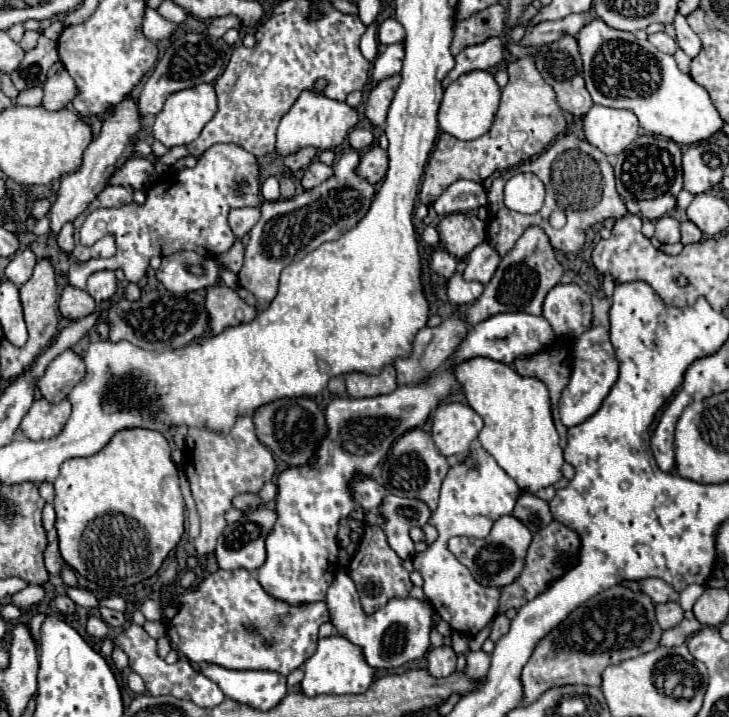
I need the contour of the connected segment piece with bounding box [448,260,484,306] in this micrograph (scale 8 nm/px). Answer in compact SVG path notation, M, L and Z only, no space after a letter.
M460 260L456 274L448 280L448 300L450 300L450 304L456 304L456 306L464 306L464 304L474 302L476 298L480 298L480 294L484 290L484 286L480 282L466 282L466 280L462 280L465 266L466 262Z

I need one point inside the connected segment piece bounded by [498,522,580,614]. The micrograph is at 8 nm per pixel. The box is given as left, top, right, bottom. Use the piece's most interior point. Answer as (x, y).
(555, 550)

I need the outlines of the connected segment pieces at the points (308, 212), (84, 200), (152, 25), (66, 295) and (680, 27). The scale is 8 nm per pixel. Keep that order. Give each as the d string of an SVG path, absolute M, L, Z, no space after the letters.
M350 150L334 164L334 176L324 184L312 190L304 190L302 194L290 200L264 202L260 206L262 218L250 230L250 240L244 254L244 266L238 274L240 286L248 288L256 296L258 310L264 310L274 300L278 292L280 272L290 262L304 258L308 252L316 250L320 244L328 240L338 240L346 230L354 228L358 224L358 208L360 208L360 220L364 218L374 200L376 190L370 182L358 176L356 172L358 164L360 154L356 150Z
M126 98L122 104L118 104L114 108L112 116L108 116L104 120L100 136L94 138L92 144L84 152L82 166L76 172L64 176L62 182L60 182L60 190L58 190L56 202L52 204L50 214L48 214L48 218L50 218L50 232L52 234L58 234L60 228L66 222L74 222L86 210L86 206L98 196L98 192L106 186L106 180L130 158L130 154L134 152L132 150L132 142L134 142L134 136L140 130L140 124L142 124L142 118L138 116L138 106L130 98Z
M146 8L144 14L144 24L142 24L142 32L146 36L150 36L150 40L158 42L158 40L168 40L176 34L176 30L180 28L180 24L174 24L166 18L162 18L154 8Z
M66 286L58 300L60 314L68 320L80 320L88 314L94 314L94 298L86 290L78 290L74 286Z
M676 16L674 20L674 28L676 28L676 40L678 40L678 46L690 56L694 58L700 50L702 50L702 42L700 38L694 34L694 30L688 26L686 22L686 16Z

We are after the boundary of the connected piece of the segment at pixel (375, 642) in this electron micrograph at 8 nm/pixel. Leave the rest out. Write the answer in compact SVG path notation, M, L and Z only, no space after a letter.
M346 568L336 572L334 582L328 588L326 604L332 614L332 624L338 628L338 634L346 636L350 642L358 644L364 650L366 662L372 668L388 670L398 668L402 664L420 660L426 656L430 648L430 628L432 628L432 608L428 602L416 600L416 598L392 598L384 608L374 612L372 616L366 616L358 592L354 586L354 580L348 576Z

